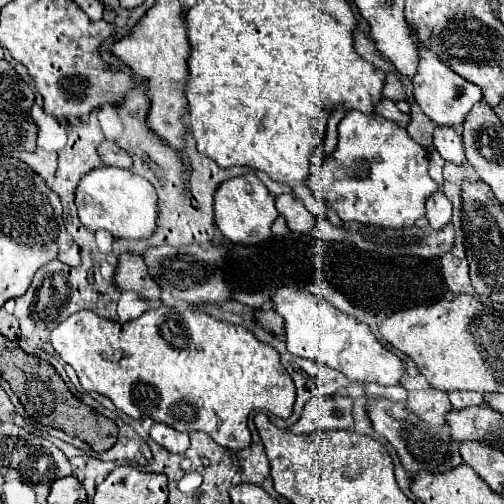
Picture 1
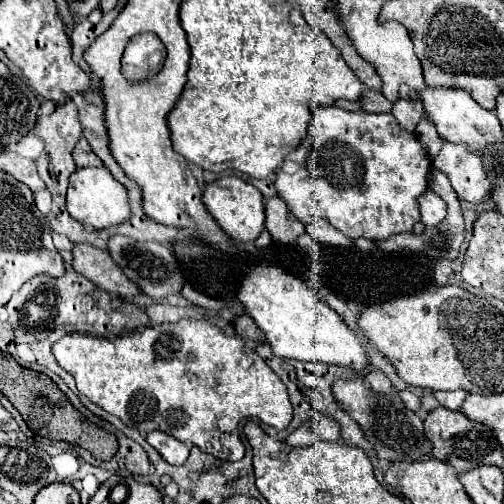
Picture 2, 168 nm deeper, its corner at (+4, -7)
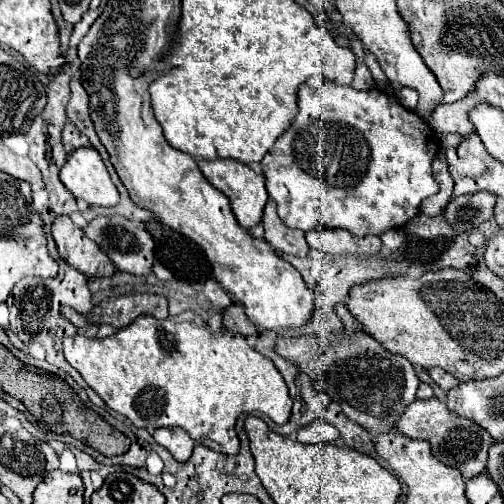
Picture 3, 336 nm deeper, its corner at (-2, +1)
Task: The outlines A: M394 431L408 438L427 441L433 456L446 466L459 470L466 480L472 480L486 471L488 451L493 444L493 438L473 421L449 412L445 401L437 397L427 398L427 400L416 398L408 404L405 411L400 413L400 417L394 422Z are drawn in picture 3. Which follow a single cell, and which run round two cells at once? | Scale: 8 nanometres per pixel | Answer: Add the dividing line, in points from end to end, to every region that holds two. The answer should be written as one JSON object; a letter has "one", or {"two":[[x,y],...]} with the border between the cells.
{"A":"one"}

